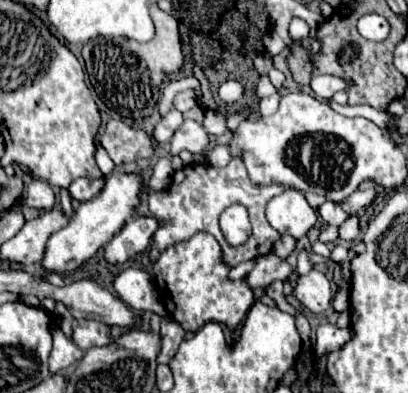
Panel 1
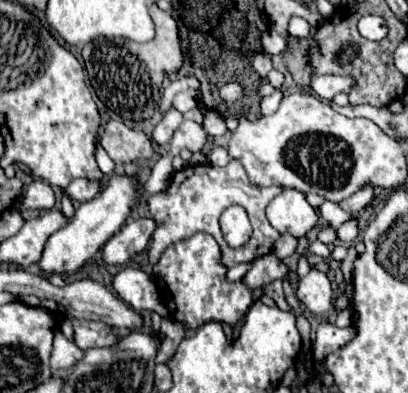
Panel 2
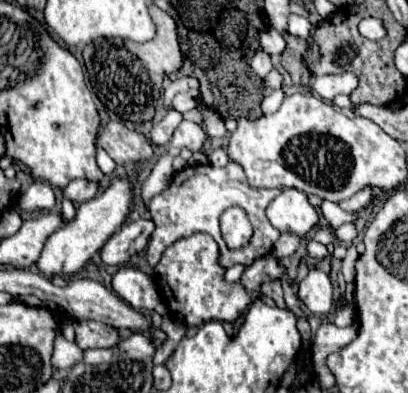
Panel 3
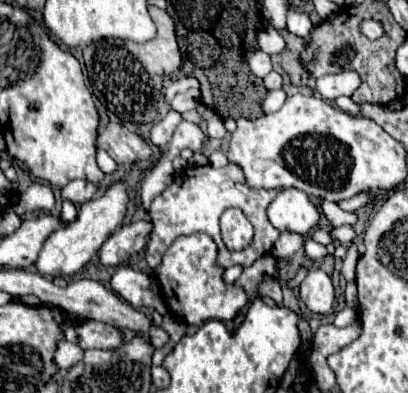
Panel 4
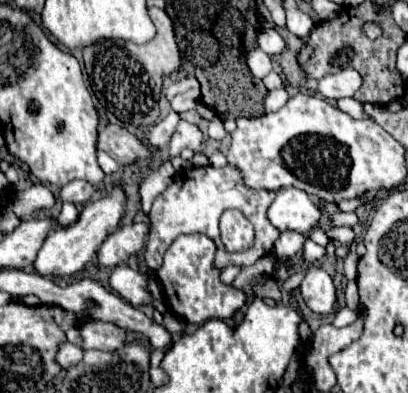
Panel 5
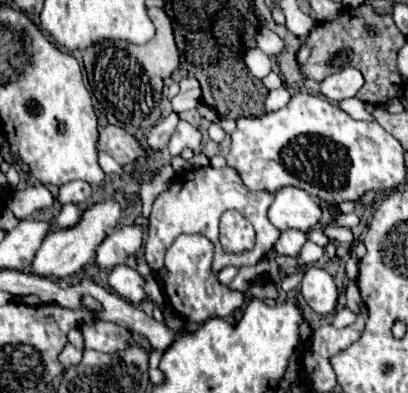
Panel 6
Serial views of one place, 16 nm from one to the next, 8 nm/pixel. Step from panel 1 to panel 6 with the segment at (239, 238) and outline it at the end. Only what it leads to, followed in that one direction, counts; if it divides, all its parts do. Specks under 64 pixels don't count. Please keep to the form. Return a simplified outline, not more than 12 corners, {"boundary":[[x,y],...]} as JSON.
{"boundary":[[240,212],[220,220],[220,244],[228,254],[254,248],[254,228]]}

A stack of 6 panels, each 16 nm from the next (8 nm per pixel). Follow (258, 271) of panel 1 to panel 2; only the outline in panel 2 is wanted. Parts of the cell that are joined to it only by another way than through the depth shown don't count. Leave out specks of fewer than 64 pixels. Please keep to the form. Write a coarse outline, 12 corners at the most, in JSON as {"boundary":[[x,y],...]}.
{"boundary":[[270,252],[242,276],[248,290],[282,280],[288,268]]}

